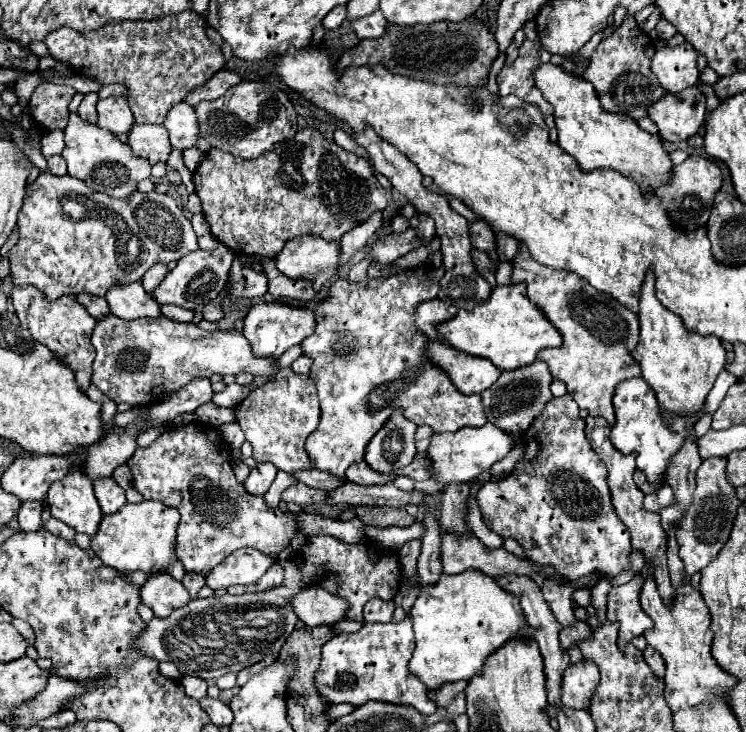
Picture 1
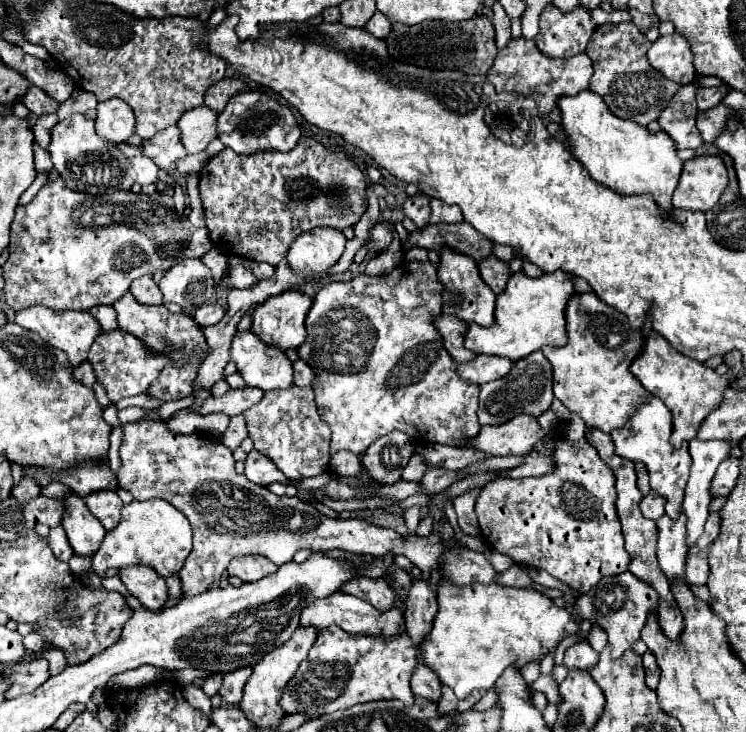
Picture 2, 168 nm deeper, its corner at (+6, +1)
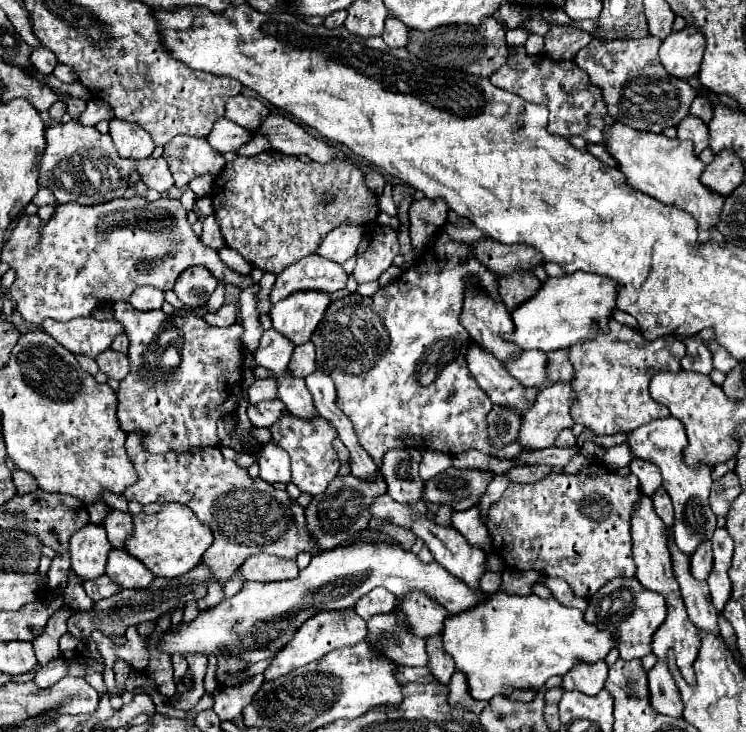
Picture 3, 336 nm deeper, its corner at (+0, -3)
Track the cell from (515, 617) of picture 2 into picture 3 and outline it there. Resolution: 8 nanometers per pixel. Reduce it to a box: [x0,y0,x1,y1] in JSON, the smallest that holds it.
[442,592,614,700]

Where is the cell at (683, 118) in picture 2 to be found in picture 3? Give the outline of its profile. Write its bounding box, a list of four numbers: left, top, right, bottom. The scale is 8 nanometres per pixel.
[676,114,708,154]

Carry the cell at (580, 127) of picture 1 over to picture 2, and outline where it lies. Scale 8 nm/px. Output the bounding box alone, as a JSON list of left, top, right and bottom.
[558,90,684,214]

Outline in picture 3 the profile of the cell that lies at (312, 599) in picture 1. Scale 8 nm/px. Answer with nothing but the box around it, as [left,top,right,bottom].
[368,608,426,666]

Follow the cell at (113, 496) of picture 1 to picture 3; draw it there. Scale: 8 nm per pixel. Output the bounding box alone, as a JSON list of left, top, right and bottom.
[104,510,132,548]

